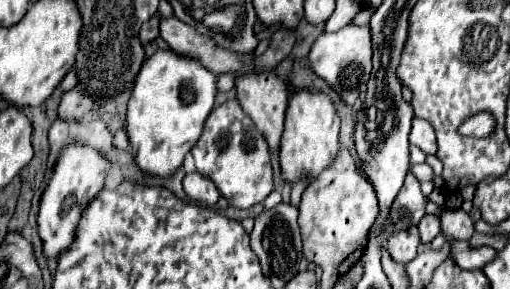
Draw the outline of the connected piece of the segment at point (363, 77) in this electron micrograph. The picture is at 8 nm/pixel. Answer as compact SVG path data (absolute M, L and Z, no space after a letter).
M351 23L335 33L323 33L313 43L309 59L313 71L325 79L345 103L353 105L367 91L367 81L371 75L371 31L369 27L357 27Z

